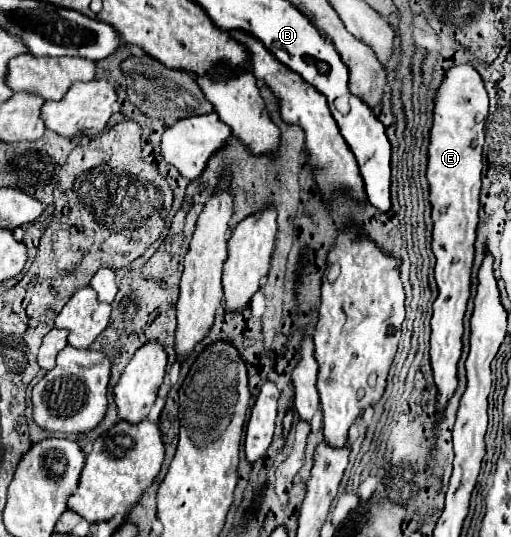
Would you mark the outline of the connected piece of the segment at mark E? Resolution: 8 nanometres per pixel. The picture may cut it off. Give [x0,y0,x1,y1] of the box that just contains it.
[429,66,489,408]

